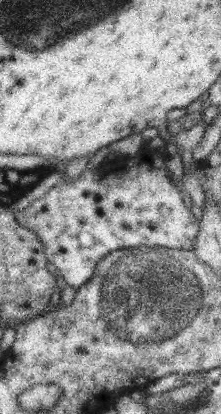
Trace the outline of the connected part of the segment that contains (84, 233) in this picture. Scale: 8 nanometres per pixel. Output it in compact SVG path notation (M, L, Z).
M142 150L134 157L108 160L95 170L85 170L78 178L67 180L61 177L50 191L32 202L21 212L16 211L16 219L28 229L37 233L45 247L47 260L53 263L64 277L66 284L77 290L94 276L97 263L108 253L117 249L147 246L187 249L194 247L201 222L184 204L180 189L168 176L165 165L166 155L162 152Z

